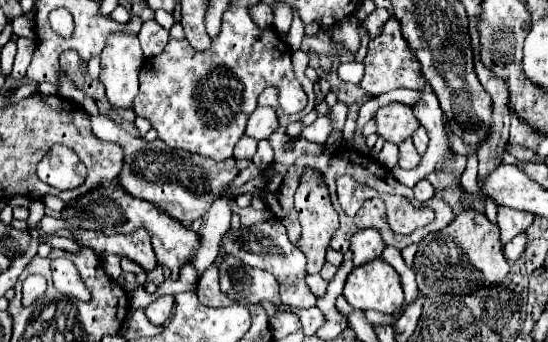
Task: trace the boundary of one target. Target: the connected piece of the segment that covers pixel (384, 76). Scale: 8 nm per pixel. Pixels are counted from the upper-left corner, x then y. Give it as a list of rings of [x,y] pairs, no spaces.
[[[389,19],[383,27],[383,33],[379,37],[375,37],[373,41],[369,41],[369,51],[367,51],[367,57],[363,59],[363,65],[365,65],[365,75],[361,79],[361,87],[369,93],[373,93],[375,97],[377,95],[383,95],[387,91],[393,91],[393,89],[421,89],[423,87],[423,75],[421,75],[421,67],[417,65],[415,61],[417,57],[413,55],[413,51],[409,49],[407,41],[403,39],[401,35],[401,27],[395,19]]]

